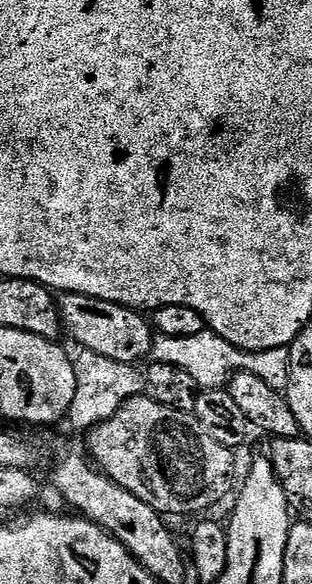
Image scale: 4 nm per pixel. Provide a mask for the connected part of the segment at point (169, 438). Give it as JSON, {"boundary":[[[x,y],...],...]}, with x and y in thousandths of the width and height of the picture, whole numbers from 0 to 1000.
{"boundary":[[[471,675],[417,682],[349,719],[295,733],[276,748],[285,767],[279,772],[321,807],[417,839],[417,846],[455,853],[468,866],[529,887],[654,877],[663,870],[686,868],[702,856],[724,854],[744,836],[744,813],[756,808],[747,769],[673,750],[619,707],[545,702],[545,695],[494,688]]]}

